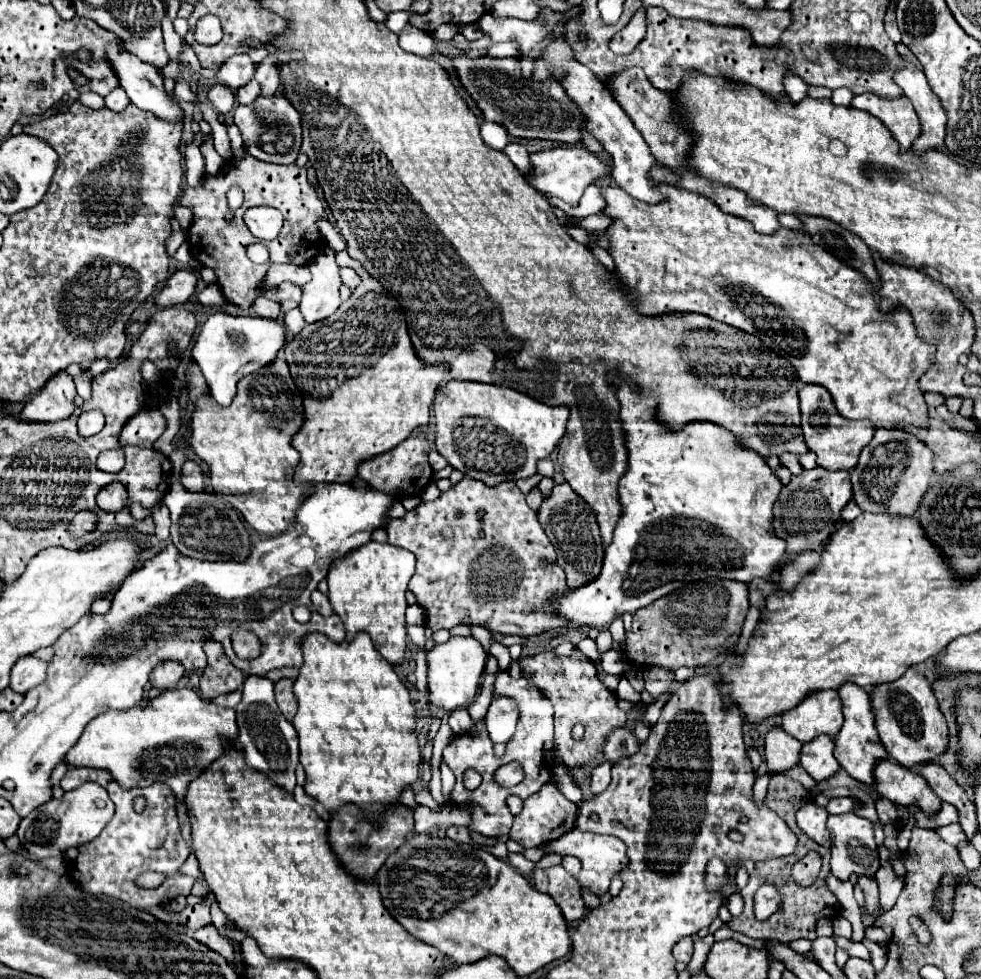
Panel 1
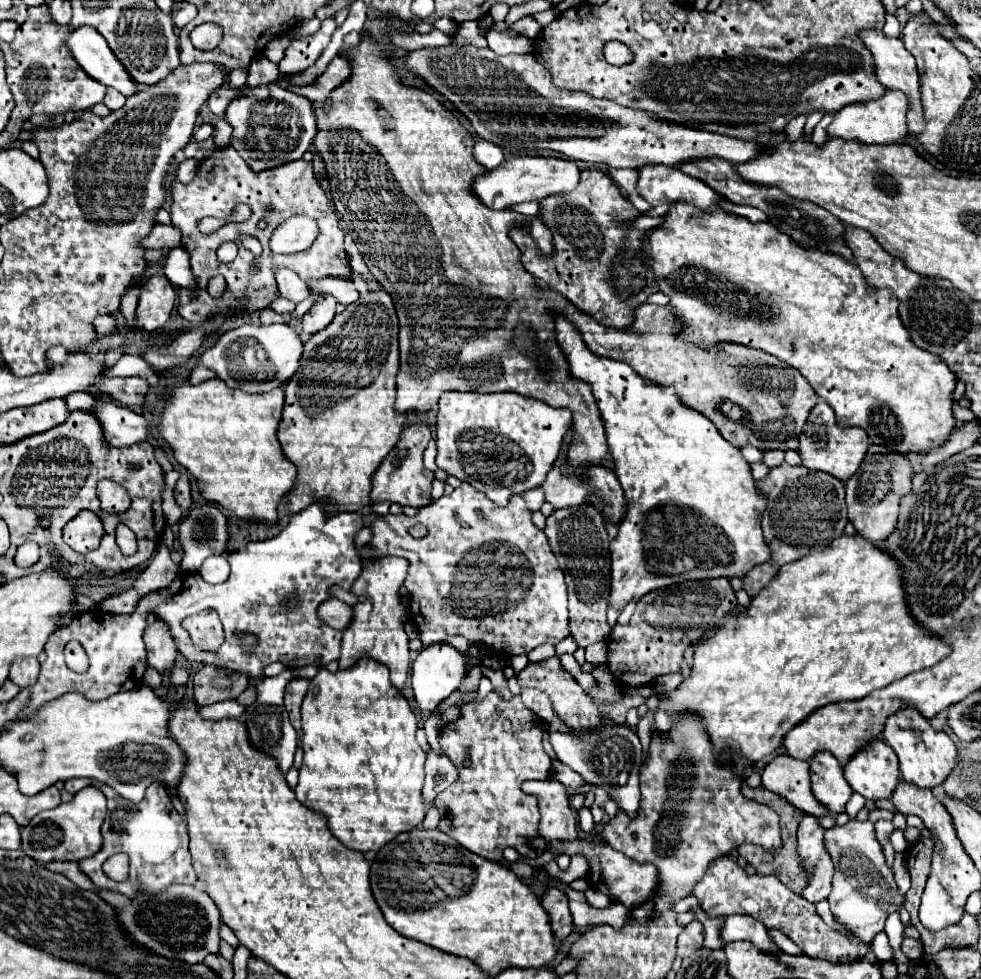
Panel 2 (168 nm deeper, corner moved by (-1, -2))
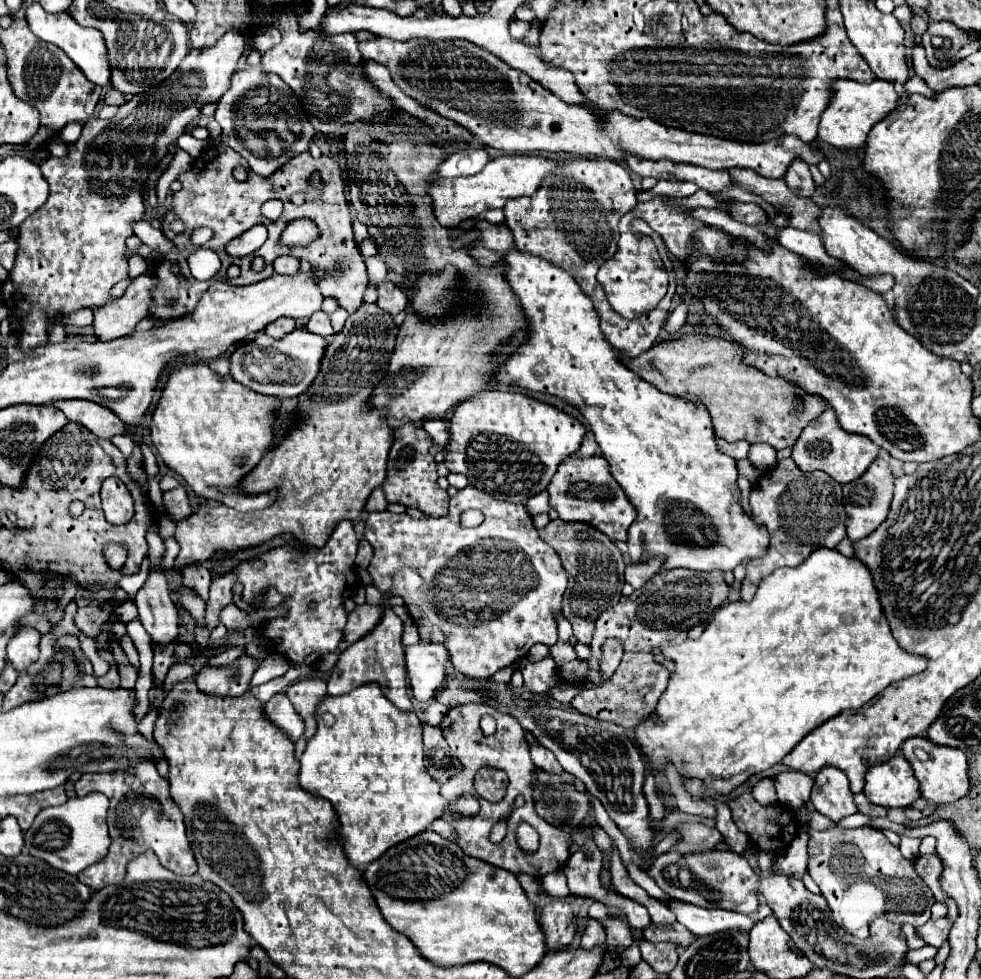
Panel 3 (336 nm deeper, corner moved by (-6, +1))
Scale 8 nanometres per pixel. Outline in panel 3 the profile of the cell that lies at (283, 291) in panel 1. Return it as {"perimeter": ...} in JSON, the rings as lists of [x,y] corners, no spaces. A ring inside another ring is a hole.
{"perimeter":[[[279,256],[273,266],[277,274],[295,274],[299,270],[299,260],[295,256]]]}

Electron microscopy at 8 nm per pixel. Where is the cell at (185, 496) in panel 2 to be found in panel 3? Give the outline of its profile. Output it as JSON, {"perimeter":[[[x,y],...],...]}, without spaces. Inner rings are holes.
{"perimeter":[[[183,486],[171,490],[171,492],[165,492],[163,494],[163,506],[165,506],[165,512],[167,516],[173,520],[173,522],[179,522],[179,520],[185,520],[193,514],[191,506],[189,506],[189,500],[187,500],[187,492]]]}

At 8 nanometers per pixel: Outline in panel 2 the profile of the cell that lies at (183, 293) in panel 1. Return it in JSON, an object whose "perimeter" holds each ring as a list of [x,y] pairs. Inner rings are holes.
{"perimeter":[[[152,275],[140,289],[134,327],[140,331],[158,331],[168,321],[176,303],[176,287],[164,275]]]}

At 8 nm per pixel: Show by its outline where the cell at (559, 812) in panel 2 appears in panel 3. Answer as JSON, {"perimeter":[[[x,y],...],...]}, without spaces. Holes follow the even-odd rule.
{"perimeter":[[[531,744],[531,758],[539,768],[545,768],[547,772],[563,772],[559,762],[555,760],[555,756],[541,744]]]}

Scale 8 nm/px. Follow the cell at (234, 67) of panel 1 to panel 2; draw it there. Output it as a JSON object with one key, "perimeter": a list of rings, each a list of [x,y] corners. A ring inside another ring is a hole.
{"perimeter":[[[260,55],[258,59],[254,59],[254,63],[250,63],[248,67],[248,79],[246,85],[256,87],[256,85],[266,85],[272,83],[280,77],[280,71],[274,63],[270,63],[264,55]]]}

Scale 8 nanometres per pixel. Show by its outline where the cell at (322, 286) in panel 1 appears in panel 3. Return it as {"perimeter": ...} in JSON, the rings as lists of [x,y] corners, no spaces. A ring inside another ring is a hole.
{"perimeter":[[[317,310],[317,312],[309,318],[309,322],[307,322],[305,328],[307,328],[309,332],[319,334],[319,336],[331,336],[331,334],[333,334],[333,326],[331,326],[331,322],[329,322],[329,316],[327,316],[325,312],[321,312],[321,310]]]}

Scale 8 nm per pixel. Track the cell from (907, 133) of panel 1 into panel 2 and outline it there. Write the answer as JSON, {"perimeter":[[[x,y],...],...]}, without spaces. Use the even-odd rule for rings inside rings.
{"perimeter":[[[886,91],[884,97],[878,101],[866,101],[866,103],[852,103],[842,107],[836,113],[836,119],[830,123],[826,133],[830,137],[844,137],[844,139],[856,139],[862,143],[898,143],[908,137],[908,99],[902,91]]]}

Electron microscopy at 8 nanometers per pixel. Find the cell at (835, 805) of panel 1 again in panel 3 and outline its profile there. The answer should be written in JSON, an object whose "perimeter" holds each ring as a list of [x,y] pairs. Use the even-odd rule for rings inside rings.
{"perimeter":[[[781,772],[775,778],[779,804],[791,810],[797,810],[799,806],[807,804],[811,788],[813,788],[813,778],[803,776],[803,772]]]}

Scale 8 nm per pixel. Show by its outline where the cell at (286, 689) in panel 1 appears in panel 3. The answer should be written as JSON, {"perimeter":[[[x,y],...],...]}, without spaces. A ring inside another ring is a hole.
{"perimeter":[[[303,678],[287,688],[287,696],[295,704],[295,708],[301,712],[305,720],[304,736],[309,740],[317,730],[315,710],[319,702],[327,696],[327,684],[321,678]]]}

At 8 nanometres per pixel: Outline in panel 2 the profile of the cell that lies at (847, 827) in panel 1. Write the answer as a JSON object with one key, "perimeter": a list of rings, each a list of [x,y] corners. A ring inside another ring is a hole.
{"perimeter":[[[848,821],[846,825],[834,825],[826,831],[826,849],[834,861],[834,883],[828,895],[830,911],[836,921],[848,927],[862,943],[870,943],[876,933],[884,929],[886,917],[900,903],[894,873],[884,861],[880,843],[876,841],[874,823],[870,821]]]}

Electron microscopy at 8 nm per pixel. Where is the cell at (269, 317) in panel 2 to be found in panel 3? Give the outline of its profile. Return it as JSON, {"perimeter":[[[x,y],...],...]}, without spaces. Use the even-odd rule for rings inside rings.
{"perimeter":[[[279,318],[279,320],[275,320],[273,324],[269,324],[269,326],[265,328],[265,334],[271,336],[271,338],[283,338],[285,334],[293,332],[295,326],[297,326],[295,320],[291,320],[291,318]]]}

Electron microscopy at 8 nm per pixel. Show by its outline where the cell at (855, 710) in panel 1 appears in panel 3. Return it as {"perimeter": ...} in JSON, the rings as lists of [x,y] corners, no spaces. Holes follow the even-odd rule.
{"perimeter":[[[895,756],[887,764],[869,768],[863,792],[873,804],[883,808],[909,808],[917,798],[921,798],[913,768],[901,756]]]}

